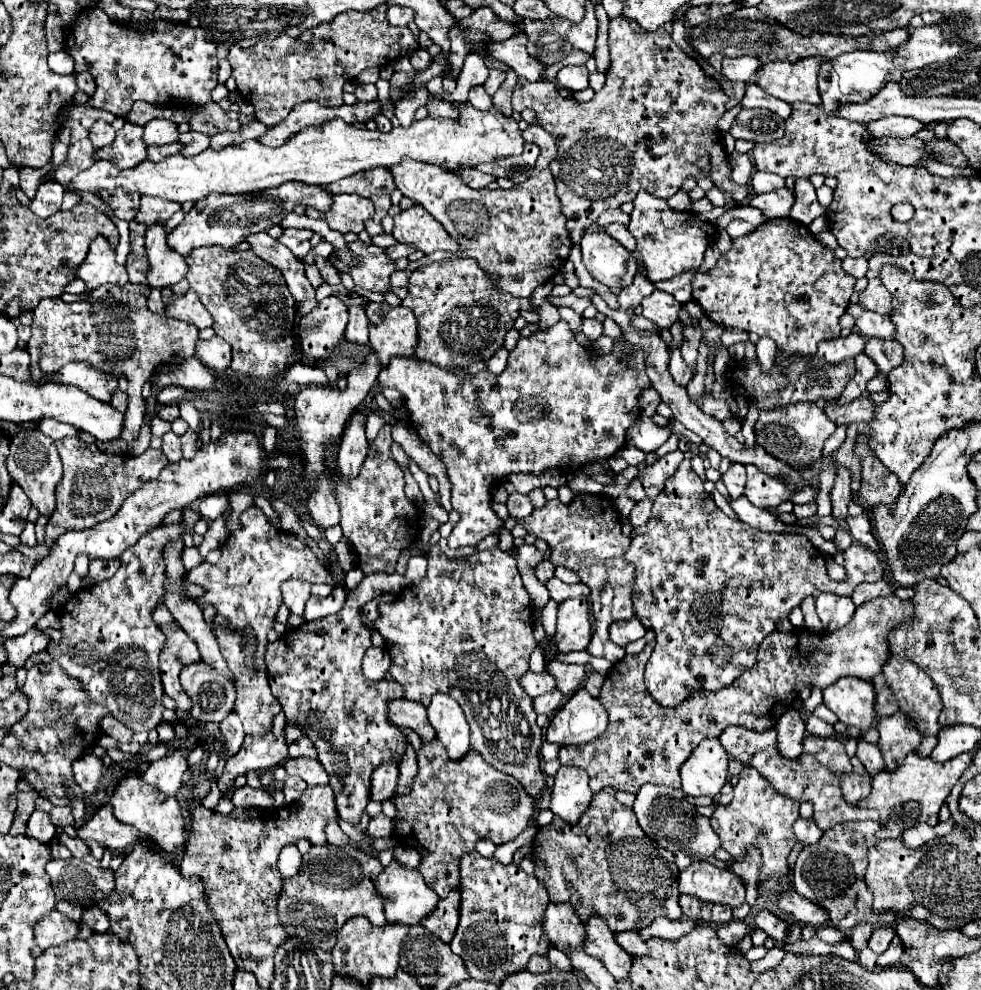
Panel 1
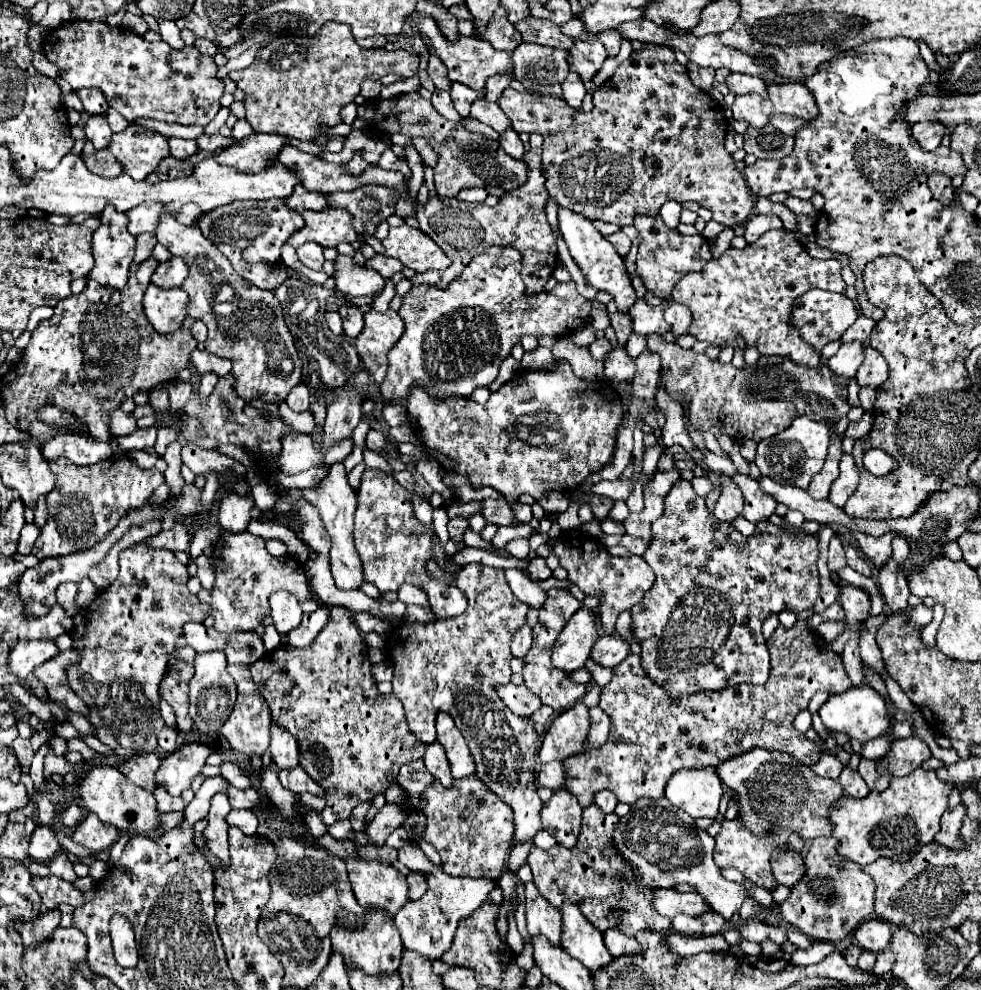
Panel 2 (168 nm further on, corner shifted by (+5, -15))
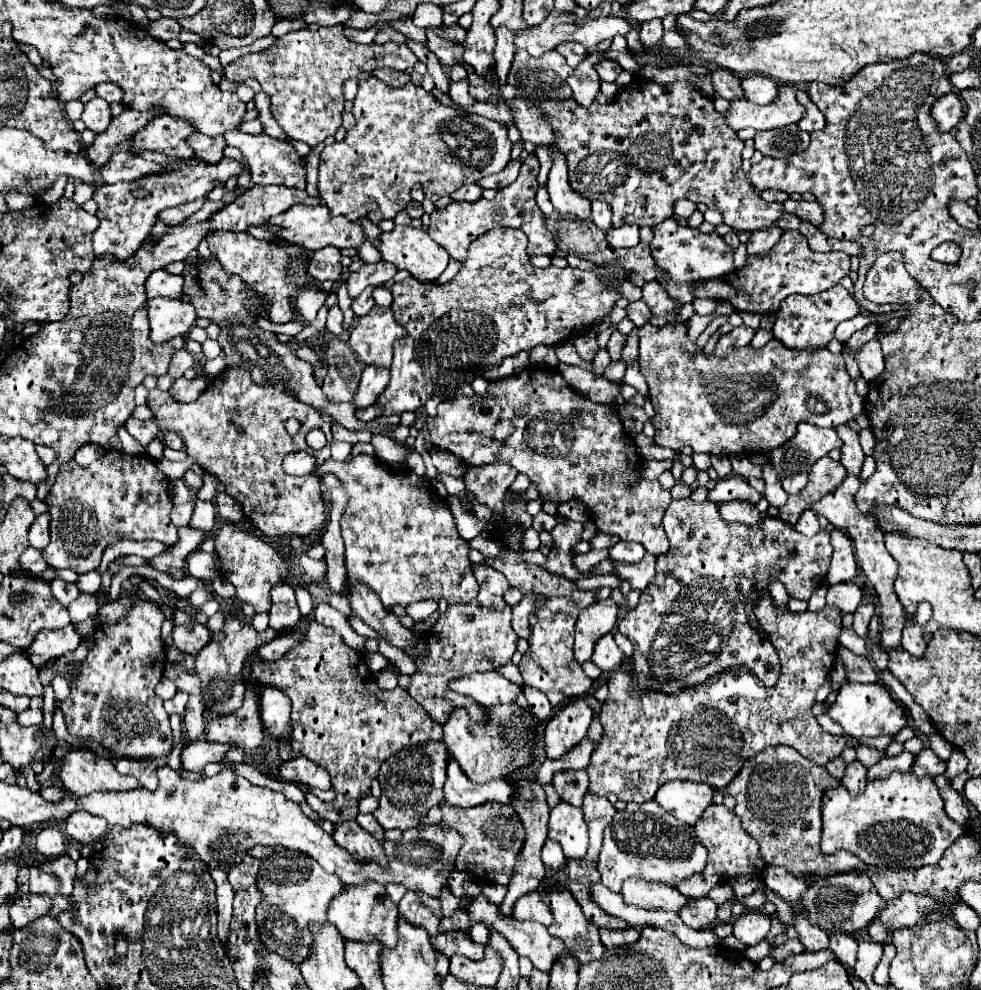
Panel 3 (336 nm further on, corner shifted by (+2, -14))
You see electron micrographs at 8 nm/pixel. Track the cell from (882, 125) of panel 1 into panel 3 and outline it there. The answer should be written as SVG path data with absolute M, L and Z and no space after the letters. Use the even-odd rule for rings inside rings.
M949 92L943 98L939 98L931 108L931 118L937 122L941 134L951 132L963 118L963 104L959 96L955 92Z

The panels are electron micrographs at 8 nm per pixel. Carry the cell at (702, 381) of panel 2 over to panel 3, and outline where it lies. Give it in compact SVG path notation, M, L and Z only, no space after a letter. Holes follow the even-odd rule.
M687 322L679 326L645 324L639 328L639 364L649 384L649 398L657 410L653 418L657 430L655 444L675 451L691 446L695 452L725 456L769 452L773 446L781 446L791 438L799 422L807 420L819 426L841 426L863 414L865 408L863 398L855 392L855 382L845 370L841 354L833 354L828 349L791 350L775 338L759 350L745 346L731 350L725 358L717 358L715 354L705 354L687 340Z

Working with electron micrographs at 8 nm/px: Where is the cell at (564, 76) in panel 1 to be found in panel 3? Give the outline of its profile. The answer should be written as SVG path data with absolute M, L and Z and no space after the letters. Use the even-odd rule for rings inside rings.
M597 52L591 54L591 56L587 56L587 58L575 68L575 72L567 78L567 84L569 84L571 90L573 90L575 102L581 104L581 106L585 106L585 108L595 100L595 96L597 96L597 92L599 92L599 76L597 76L595 70L593 70L593 64L595 64L597 60L599 60L599 54L597 54Z

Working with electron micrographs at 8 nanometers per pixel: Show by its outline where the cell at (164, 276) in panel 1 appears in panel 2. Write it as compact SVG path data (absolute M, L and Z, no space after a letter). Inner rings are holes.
M150 285L144 293L144 313L152 327L162 335L178 331L182 327L182 321L188 317L186 305L188 295L184 295L180 287L160 289Z

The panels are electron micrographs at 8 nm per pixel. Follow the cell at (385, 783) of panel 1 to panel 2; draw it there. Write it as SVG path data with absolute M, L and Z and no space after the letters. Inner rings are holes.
M366 801L366 803L360 803L360 805L352 811L350 823L352 823L352 827L354 827L356 831L364 831L364 829L366 829L366 813L368 813L370 805L372 805L372 803Z

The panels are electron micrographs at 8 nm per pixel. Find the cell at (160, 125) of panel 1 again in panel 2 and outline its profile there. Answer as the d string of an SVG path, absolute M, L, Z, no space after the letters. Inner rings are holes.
M174 137L168 143L170 143L170 155L178 157L178 159L188 159L198 151L196 141L186 141L186 139L176 139Z

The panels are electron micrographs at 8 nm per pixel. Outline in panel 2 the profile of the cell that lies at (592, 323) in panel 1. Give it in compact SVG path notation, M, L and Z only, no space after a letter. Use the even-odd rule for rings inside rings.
M596 339L590 345L590 353L594 359L604 359L604 355L608 355L612 351L612 345L608 343L608 339Z

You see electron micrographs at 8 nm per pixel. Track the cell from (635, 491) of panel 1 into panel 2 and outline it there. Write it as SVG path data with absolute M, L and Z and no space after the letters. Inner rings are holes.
M604 519L602 521L602 533L606 533L606 535L624 535L624 527L622 527L620 521Z

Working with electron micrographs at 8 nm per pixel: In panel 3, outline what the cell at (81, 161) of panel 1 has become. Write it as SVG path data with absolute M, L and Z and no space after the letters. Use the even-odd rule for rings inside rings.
M117 152L101 168L101 178L107 184L135 182L145 172L161 172L161 166L157 162L147 162L147 160L143 160L131 152Z

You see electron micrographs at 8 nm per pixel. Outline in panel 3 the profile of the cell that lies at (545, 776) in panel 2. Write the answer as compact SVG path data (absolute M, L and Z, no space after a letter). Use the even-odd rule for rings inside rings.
M565 770L565 772L555 772L551 784L563 802L581 806L589 786L589 778L585 770Z

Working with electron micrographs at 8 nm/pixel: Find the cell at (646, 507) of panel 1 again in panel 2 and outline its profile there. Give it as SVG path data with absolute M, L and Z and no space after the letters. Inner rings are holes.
M624 534L620 544L626 547L633 555L642 556L648 548L648 541L639 537Z

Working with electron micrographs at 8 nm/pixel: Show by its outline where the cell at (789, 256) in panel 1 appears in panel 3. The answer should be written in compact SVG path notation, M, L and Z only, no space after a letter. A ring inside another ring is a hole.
M785 230L779 242L763 256L747 254L747 262L741 270L733 270L721 278L709 280L693 280L695 298L707 298L713 302L725 300L737 312L753 312L753 314L771 314L775 316L781 308L781 302L789 294L817 294L829 290L839 284L841 278L849 276L849 256L843 252L813 252L807 246L803 234L795 230Z

